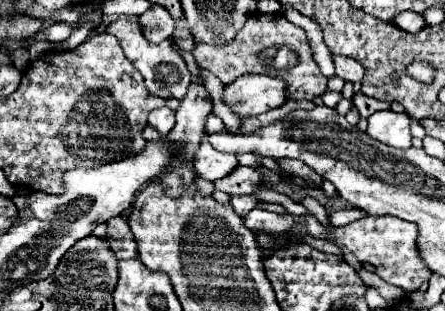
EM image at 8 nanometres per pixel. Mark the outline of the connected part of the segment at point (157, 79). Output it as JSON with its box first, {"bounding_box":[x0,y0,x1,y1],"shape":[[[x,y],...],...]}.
{"bounding_box":[107,17,191,99],"shape":[[[121,17],[117,19],[115,23],[111,23],[107,29],[107,33],[115,35],[125,51],[125,57],[133,63],[133,67],[143,75],[145,79],[145,85],[147,89],[157,95],[157,97],[163,97],[163,99],[169,99],[169,97],[175,97],[175,99],[183,99],[185,97],[185,91],[189,87],[189,81],[191,81],[191,73],[185,65],[185,61],[181,59],[181,55],[171,47],[169,41],[163,41],[159,45],[151,45],[143,33],[141,33],[141,27],[139,23],[135,21],[129,21],[127,17]]]}

